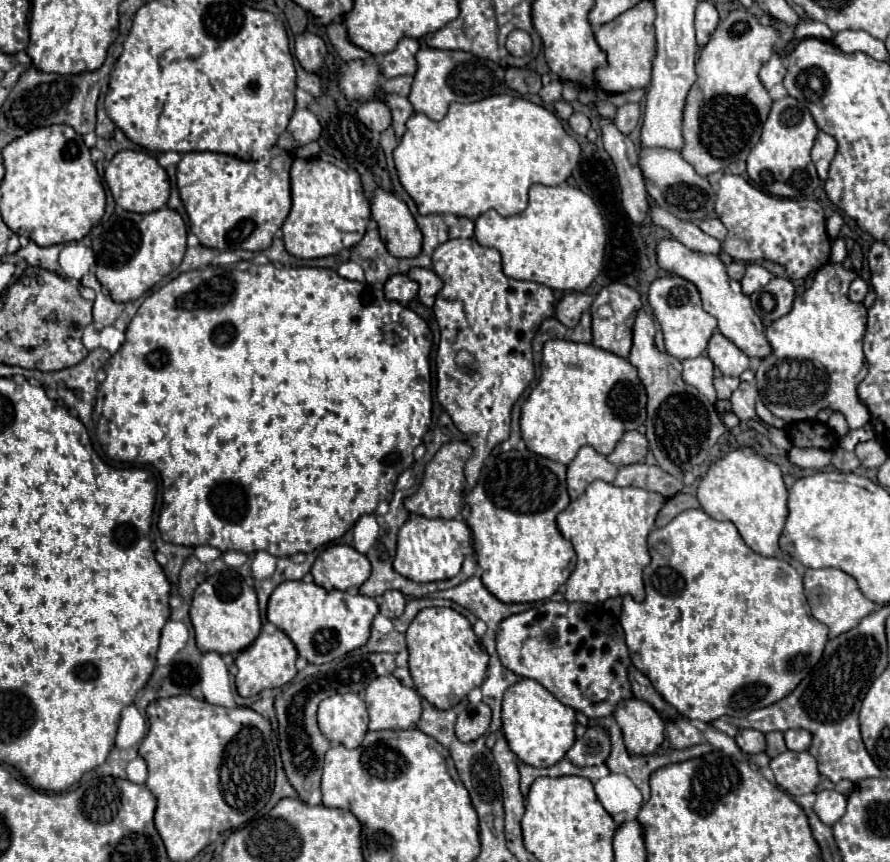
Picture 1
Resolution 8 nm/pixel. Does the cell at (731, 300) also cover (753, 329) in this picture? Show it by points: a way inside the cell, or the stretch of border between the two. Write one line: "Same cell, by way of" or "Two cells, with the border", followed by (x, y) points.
Same cell, by way of (747, 323)

